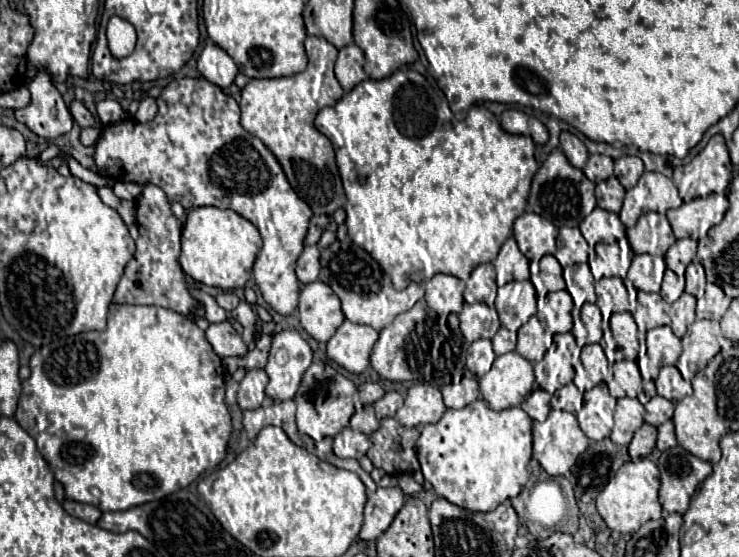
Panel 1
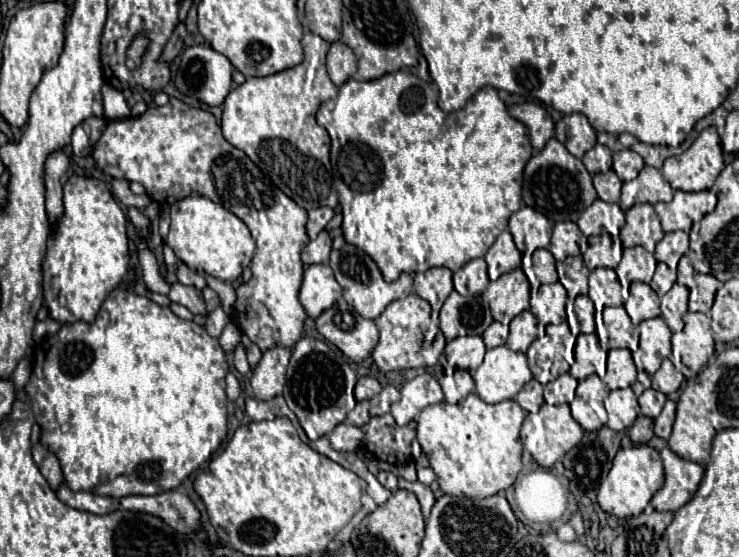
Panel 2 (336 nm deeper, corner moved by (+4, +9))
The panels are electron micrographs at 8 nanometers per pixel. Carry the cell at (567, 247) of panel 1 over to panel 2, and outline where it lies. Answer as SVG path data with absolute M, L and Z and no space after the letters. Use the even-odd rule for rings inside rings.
M573 221L555 223L549 251L557 261L565 261L569 255L582 255L587 248L588 239L579 233L579 227Z

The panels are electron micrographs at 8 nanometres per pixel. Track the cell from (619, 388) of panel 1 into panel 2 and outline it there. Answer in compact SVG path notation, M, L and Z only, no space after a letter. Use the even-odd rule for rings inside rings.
M611 349L607 372L602 379L609 390L625 389L637 381L637 369L629 349Z

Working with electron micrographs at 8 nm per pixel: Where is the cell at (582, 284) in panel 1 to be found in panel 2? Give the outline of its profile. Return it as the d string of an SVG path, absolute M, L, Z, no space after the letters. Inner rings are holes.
M582 255L567 257L565 261L557 261L556 270L559 283L563 283L571 299L575 299L577 295L587 295L589 269L585 267Z

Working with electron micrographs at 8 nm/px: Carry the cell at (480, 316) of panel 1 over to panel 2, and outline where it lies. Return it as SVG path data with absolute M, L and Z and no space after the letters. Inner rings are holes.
M457 291L447 297L439 313L439 329L447 341L459 335L481 335L491 323L493 317L481 297L463 297Z

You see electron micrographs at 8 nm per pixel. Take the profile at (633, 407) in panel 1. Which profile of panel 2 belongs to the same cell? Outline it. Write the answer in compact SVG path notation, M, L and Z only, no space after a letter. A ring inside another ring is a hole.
M627 387L627 389L619 389L619 391L611 391L605 399L605 409L609 415L609 427L613 431L625 431L633 425L633 421L639 415L639 403L635 393Z

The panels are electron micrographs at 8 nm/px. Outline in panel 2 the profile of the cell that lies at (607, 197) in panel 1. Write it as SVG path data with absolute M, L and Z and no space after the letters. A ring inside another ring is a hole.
M615 171L595 173L593 175L593 185L597 189L599 199L603 199L607 203L619 203L619 195L621 195L623 181L615 175Z

